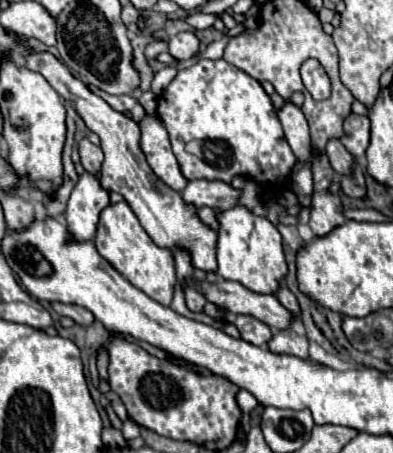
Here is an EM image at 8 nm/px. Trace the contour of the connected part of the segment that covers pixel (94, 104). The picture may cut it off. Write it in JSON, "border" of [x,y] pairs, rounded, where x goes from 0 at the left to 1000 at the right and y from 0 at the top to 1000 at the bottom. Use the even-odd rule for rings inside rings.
{"border":[[[87,115],[66,124],[66,146],[87,159],[102,159],[127,190],[168,221],[193,225],[193,243],[219,269],[219,278],[244,291],[260,309],[260,331],[265,331],[265,358],[260,358],[260,380],[254,380],[254,402],[275,424],[300,424],[316,433],[316,442],[331,450],[351,486],[361,490],[366,508],[382,517],[382,525],[402,543],[422,547],[448,547],[468,543],[489,561],[489,583],[494,592],[509,592],[519,600],[550,600],[550,561],[545,561],[545,512],[524,503],[504,477],[499,464],[458,437],[453,424],[422,415],[382,375],[361,331],[356,331],[356,278],[321,260],[305,247],[290,247],[254,212],[234,208],[214,181],[193,177],[178,155],[153,141],[132,119],[122,115]]]}

